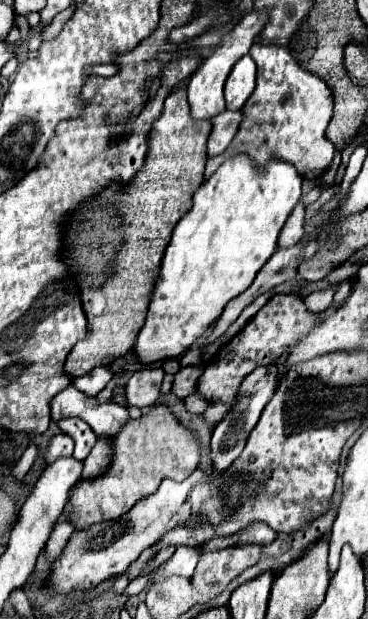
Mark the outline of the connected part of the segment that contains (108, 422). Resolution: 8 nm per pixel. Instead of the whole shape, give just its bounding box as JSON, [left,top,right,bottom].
[51,385,129,437]

